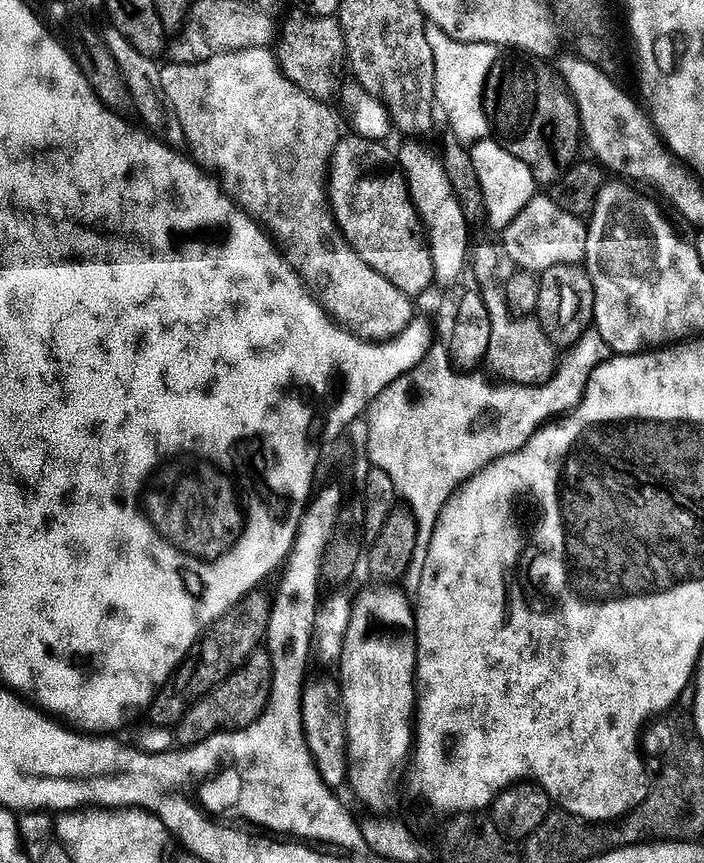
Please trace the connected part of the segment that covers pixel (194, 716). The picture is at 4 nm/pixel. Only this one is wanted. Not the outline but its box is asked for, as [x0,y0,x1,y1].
[175,658,270,745]

